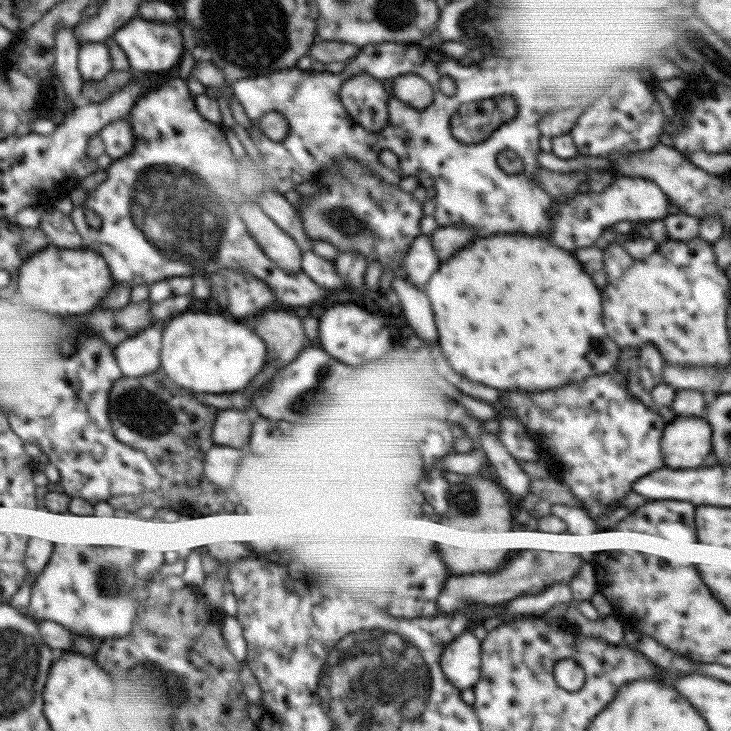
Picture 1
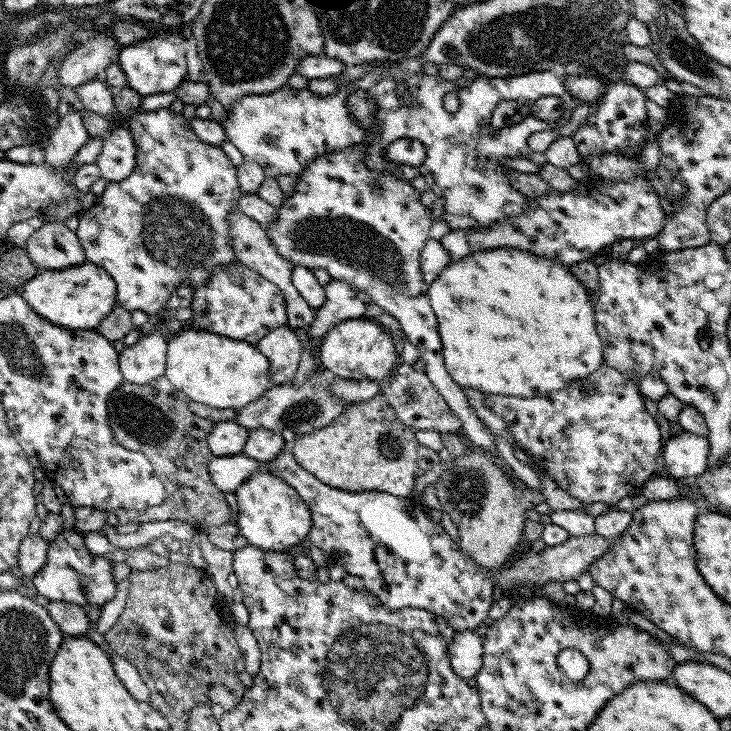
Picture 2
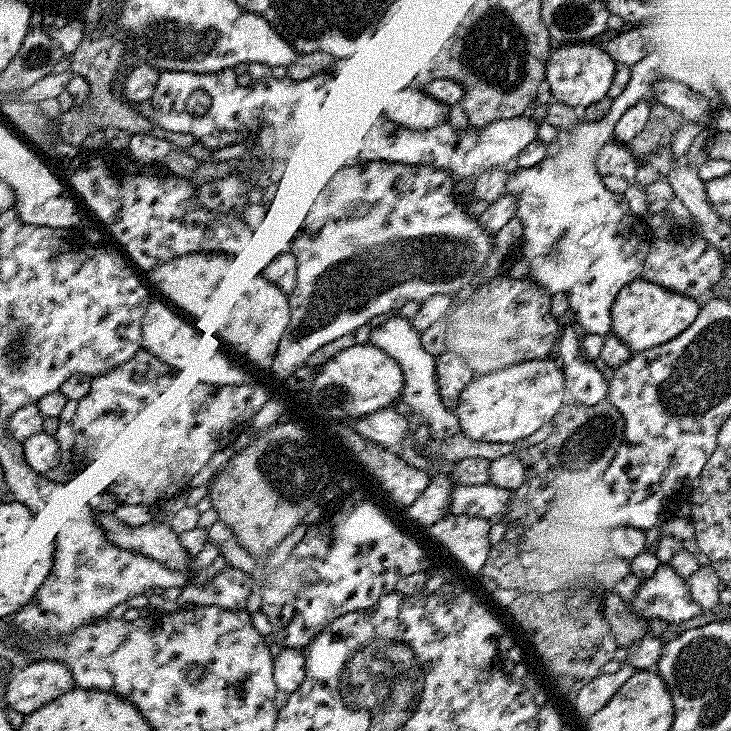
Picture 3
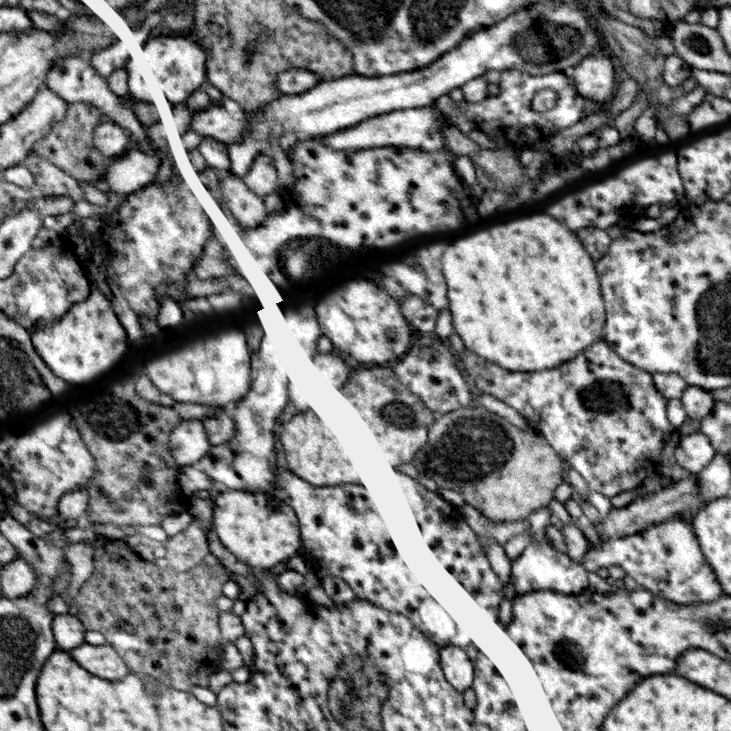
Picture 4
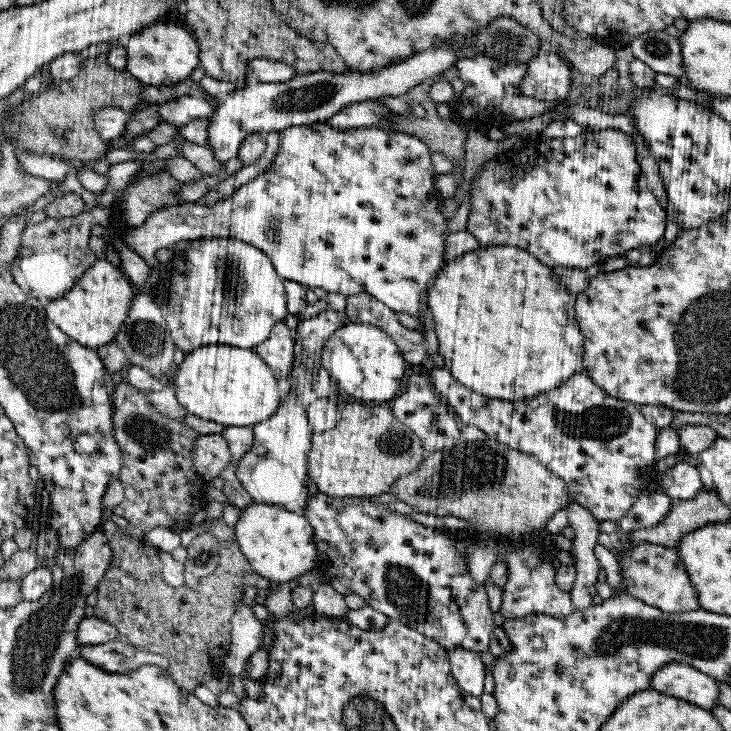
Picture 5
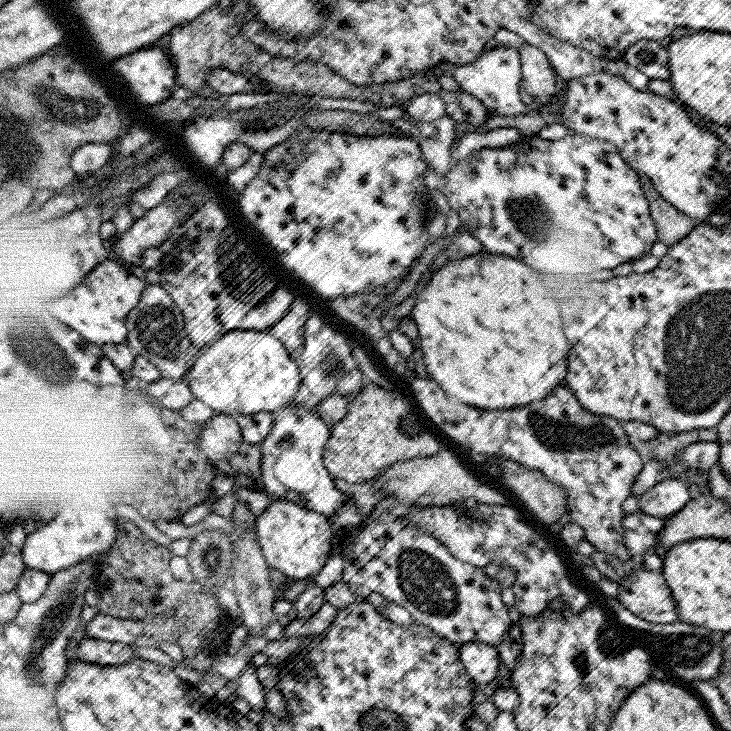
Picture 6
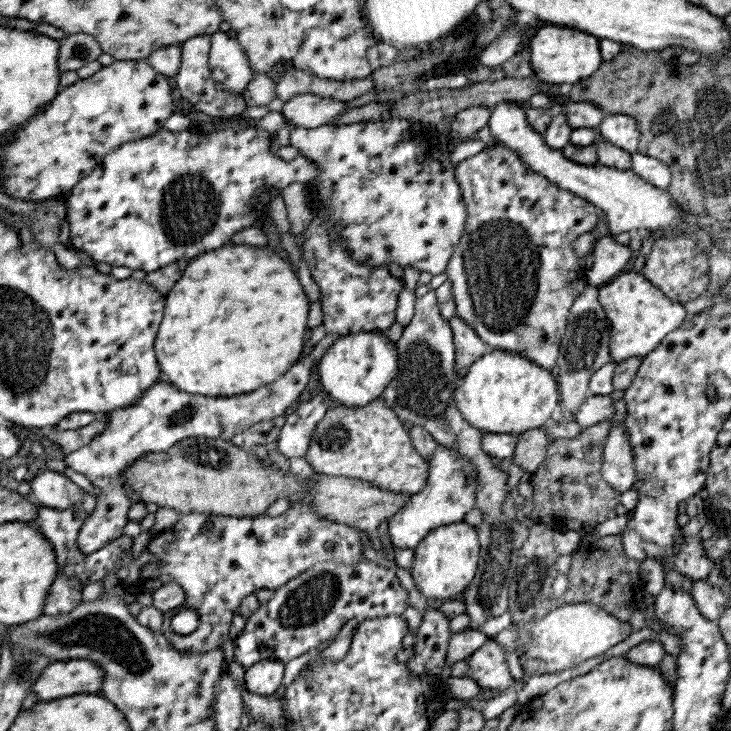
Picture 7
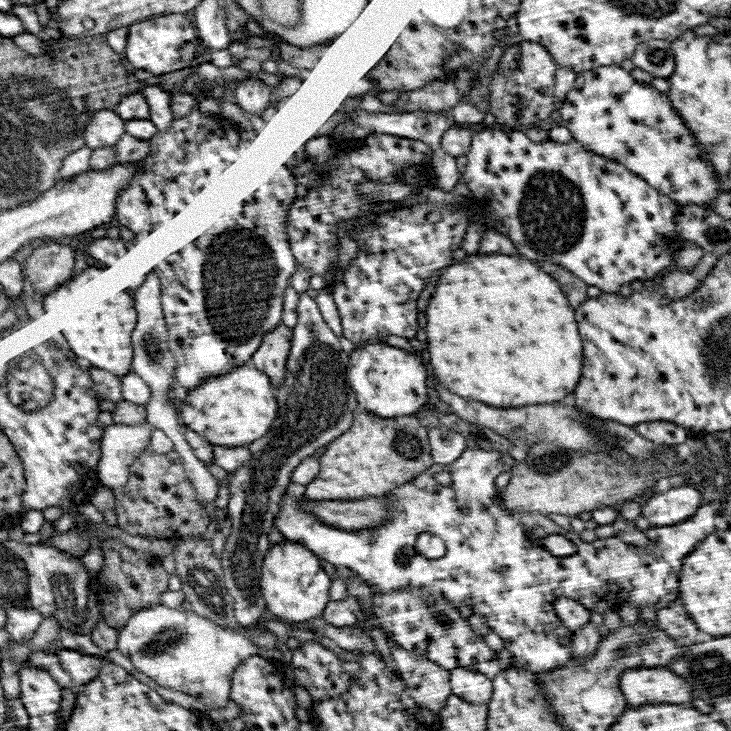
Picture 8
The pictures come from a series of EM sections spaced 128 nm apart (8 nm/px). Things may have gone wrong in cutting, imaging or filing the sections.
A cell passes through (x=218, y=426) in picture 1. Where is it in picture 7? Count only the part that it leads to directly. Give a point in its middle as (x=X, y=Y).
(x=531, y=448)

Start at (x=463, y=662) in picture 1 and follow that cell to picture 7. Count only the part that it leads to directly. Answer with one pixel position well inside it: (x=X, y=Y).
(x=263, y=679)

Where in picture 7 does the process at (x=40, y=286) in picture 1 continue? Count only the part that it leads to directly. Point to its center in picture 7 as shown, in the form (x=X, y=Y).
(x=639, y=316)

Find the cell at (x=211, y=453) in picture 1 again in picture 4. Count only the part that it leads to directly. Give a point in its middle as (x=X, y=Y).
(x=250, y=465)

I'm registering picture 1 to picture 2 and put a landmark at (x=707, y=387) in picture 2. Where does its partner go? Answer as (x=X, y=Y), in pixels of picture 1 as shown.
(x=707, y=381)

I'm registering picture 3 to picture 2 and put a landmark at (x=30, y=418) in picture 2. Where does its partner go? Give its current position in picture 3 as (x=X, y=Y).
(x=698, y=434)

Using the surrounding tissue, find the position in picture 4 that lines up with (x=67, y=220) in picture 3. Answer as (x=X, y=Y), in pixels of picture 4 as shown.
(x=686, y=202)

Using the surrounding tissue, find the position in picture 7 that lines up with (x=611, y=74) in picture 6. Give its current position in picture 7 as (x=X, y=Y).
(x=112, y=67)

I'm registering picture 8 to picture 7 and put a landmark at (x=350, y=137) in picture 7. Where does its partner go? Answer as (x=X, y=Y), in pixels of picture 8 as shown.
(x=391, y=150)

